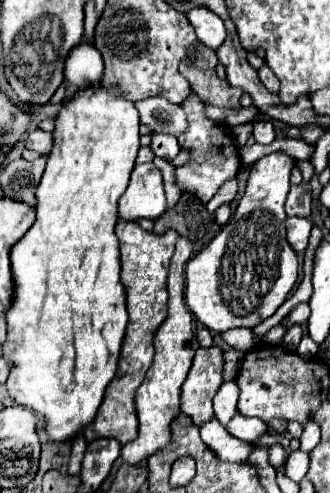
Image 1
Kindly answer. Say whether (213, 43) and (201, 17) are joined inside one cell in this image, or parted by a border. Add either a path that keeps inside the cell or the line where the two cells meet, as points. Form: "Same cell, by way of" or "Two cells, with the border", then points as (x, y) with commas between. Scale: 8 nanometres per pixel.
Same cell, by way of (204, 30)

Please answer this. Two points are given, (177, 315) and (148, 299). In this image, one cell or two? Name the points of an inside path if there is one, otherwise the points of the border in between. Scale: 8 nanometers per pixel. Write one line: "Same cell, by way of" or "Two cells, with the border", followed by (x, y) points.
Two cells, with the border (152, 364), (155, 355), (154, 337), (158, 327), (162, 325), (168, 316), (167, 278), (169, 262), (175, 252)

